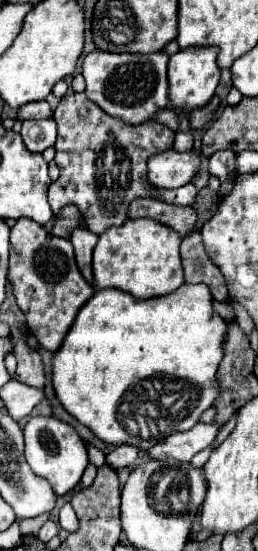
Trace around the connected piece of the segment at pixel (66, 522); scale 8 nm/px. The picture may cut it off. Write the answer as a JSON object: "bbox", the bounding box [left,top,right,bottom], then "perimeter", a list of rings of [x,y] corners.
{"bbox":[59,502,79,532],"perimeter":[[[67,502],[67,504],[61,508],[61,512],[59,512],[59,524],[61,524],[61,528],[67,530],[67,532],[77,532],[77,530],[79,530],[77,514],[73,512],[73,508],[71,508],[69,502]]]}

